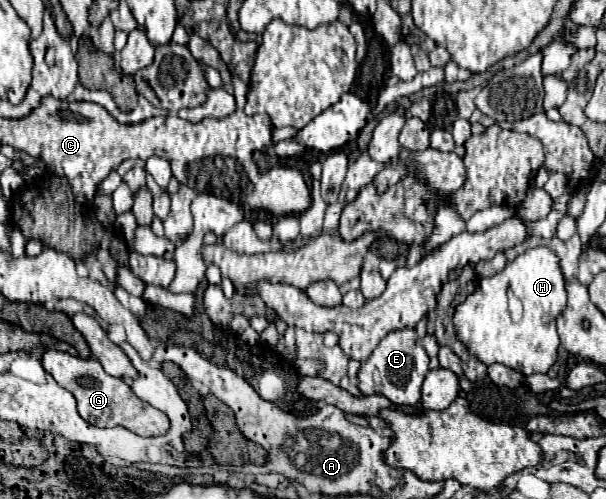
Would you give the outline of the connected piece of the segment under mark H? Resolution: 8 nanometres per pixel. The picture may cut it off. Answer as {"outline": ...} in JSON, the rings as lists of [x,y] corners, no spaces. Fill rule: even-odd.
{"outline":[[[533,247],[507,263],[497,275],[481,279],[475,293],[457,305],[453,321],[459,339],[485,365],[503,363],[523,375],[547,373],[557,361],[559,335],[555,317],[565,309],[565,303],[567,293],[559,259],[547,247]],[[509,295],[515,295],[523,303],[523,317],[517,323],[513,323],[507,309]]]}

